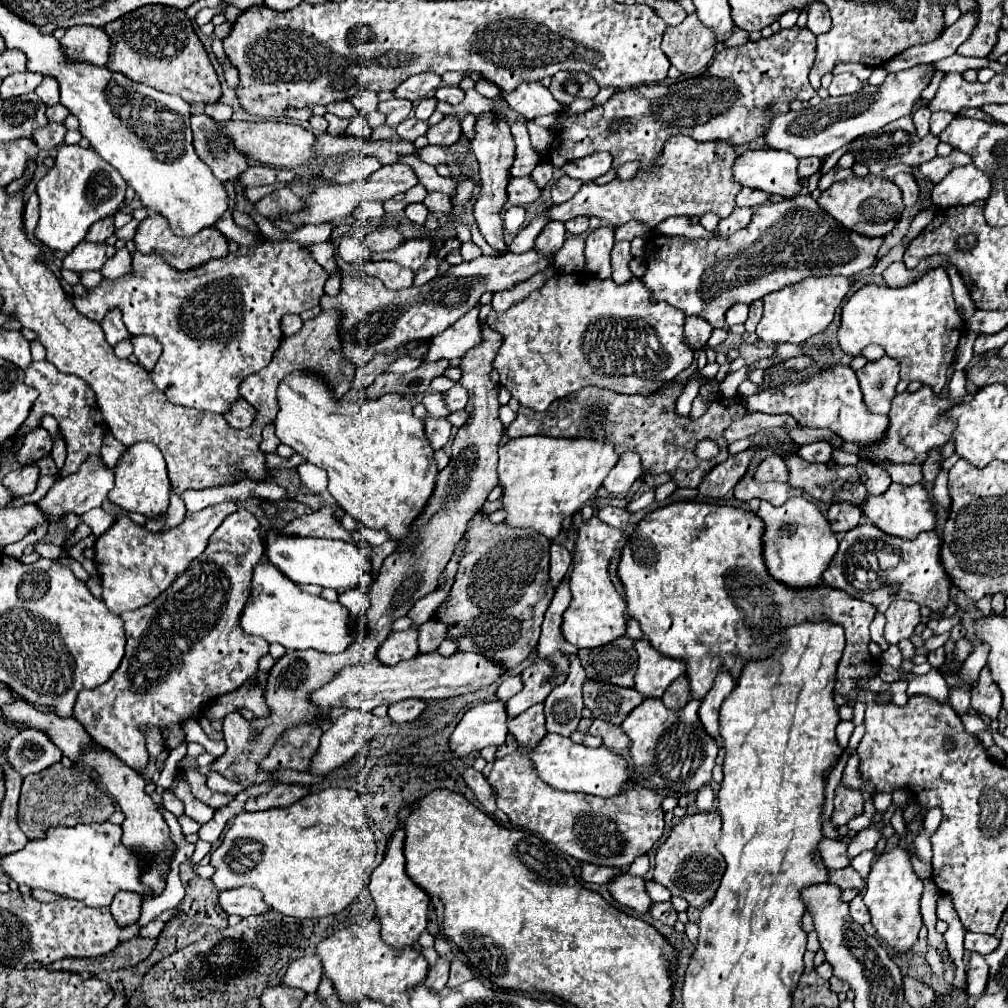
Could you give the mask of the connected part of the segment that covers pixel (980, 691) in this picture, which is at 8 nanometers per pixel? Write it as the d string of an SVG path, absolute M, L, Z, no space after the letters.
M988 667L982 669L980 677L978 677L978 685L972 689L972 701L970 707L990 719L996 719L1000 709L1002 709L1002 695L998 685L994 683L994 679L990 679L990 671Z

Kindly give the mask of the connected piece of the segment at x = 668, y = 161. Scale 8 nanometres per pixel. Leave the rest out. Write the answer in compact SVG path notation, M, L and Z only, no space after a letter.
M674 135L664 143L662 155L648 169L638 169L632 179L614 179L606 185L586 183L576 199L554 205L548 211L550 221L570 221L578 215L598 217L612 227L620 227L630 219L640 219L650 227L674 215L702 217L714 211L718 217L728 217L736 207L736 195L742 189L732 177L732 166L737 158L736 147L722 141L700 143L686 135Z

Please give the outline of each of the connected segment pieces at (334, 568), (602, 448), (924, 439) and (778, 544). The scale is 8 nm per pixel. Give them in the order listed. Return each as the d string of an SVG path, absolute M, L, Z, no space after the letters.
M268 533L266 557L276 565L288 579L294 583L312 583L320 587L330 587L336 591L346 589L366 589L372 585L372 561L364 551L354 543L332 541L332 539L314 539L314 537L284 537L280 533Z
M518 437L500 447L500 485L504 487L506 523L512 527L532 527L550 541L558 537L562 519L572 517L616 465L614 445L594 437Z
M922 387L916 393L904 391L894 397L894 405L888 413L890 423L884 437L878 443L864 445L858 451L858 457L868 463L916 463L922 465L932 449L946 445L952 439L952 431L956 429L956 419L948 415L948 411L956 403L946 395L936 395L930 387Z
M792 497L782 507L760 501L756 515L766 525L762 535L762 549L768 573L790 589L810 589L822 585L822 573L828 569L838 551L838 539L820 509L806 497Z

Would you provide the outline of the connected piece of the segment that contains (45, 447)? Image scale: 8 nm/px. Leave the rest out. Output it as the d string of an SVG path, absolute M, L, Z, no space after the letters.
M40 427L40 431L32 431L24 437L22 447L16 451L16 461L20 465L34 465L38 459L48 455L52 451L52 441L46 429Z

